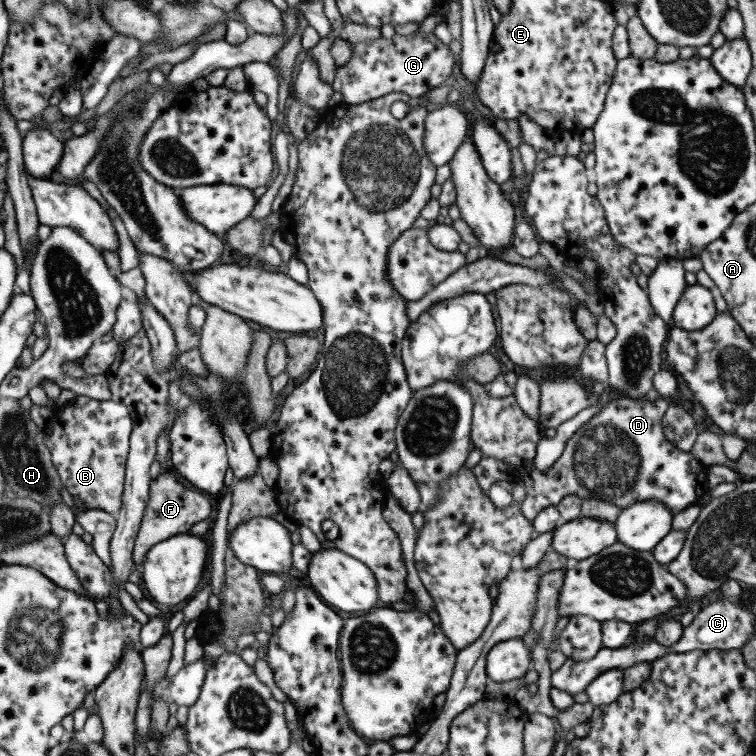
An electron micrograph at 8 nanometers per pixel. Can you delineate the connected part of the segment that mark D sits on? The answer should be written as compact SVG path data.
M655 393L641 399L631 399L620 396L612 398L605 404L597 415L581 426L566 442L563 453L547 472L540 472L532 467L530 473L523 478L526 498L521 504L522 515L528 521L534 521L536 516L548 508L556 506L564 496L578 495L581 500L596 497L598 500L608 501L618 508L626 509L631 504L654 499L663 502L676 516L688 506L696 504L708 492L708 466L700 463L690 451L676 448L664 436L662 419L666 414L669 402Z

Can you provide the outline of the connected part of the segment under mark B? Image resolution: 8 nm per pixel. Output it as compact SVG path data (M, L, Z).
M76 394L72 401L53 412L43 432L51 461L74 499L80 499L87 510L102 510L116 516L122 502L132 432L132 417L127 406L111 398L94 400L90 394Z

